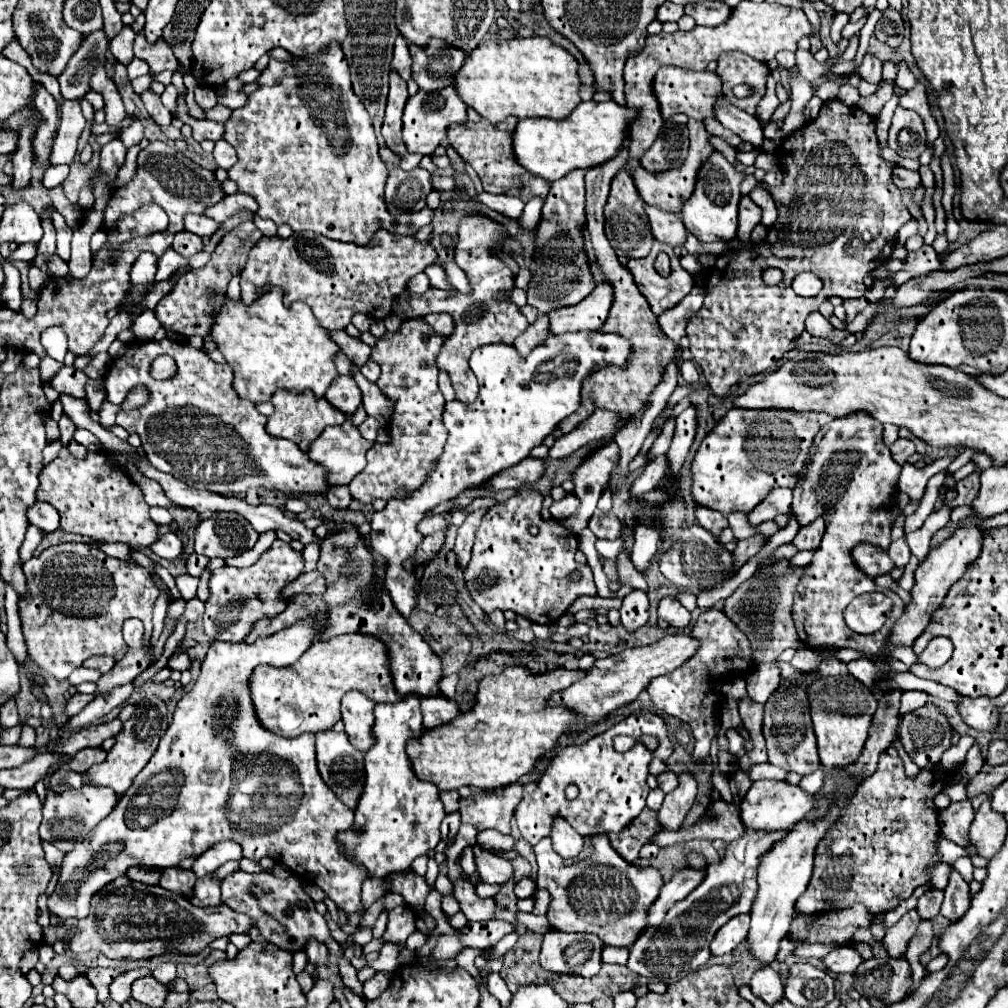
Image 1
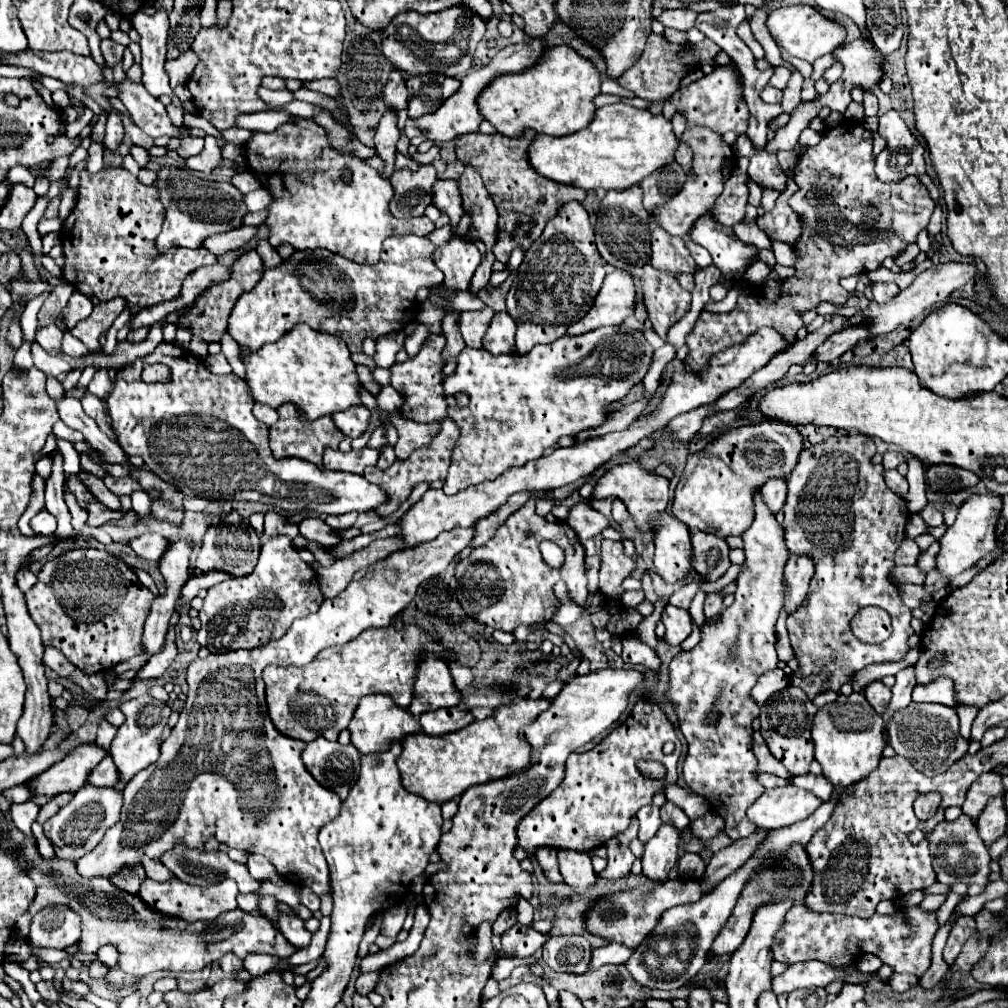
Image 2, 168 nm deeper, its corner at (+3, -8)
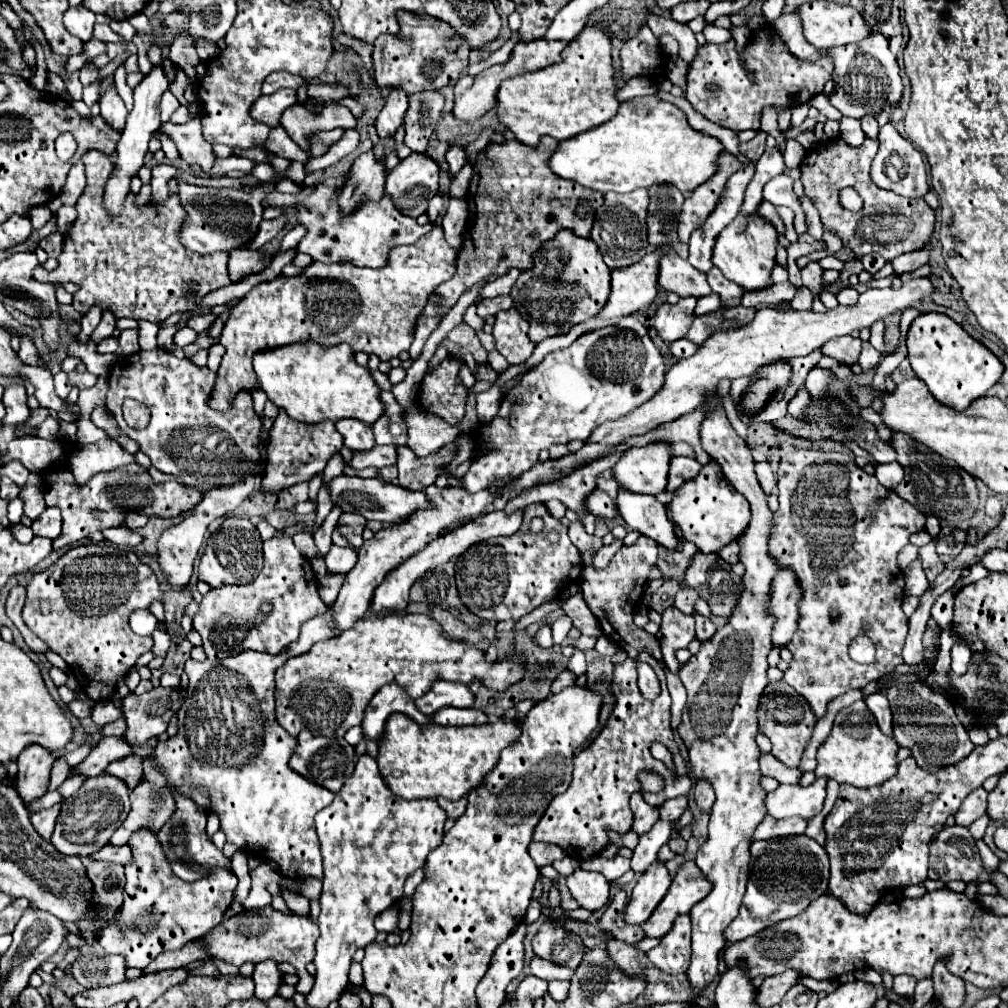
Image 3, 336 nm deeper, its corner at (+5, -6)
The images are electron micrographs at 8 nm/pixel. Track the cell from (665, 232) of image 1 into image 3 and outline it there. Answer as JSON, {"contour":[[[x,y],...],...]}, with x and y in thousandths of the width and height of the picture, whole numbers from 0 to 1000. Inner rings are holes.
{"contour":[[[667,247],[657,253],[655,259],[655,285],[663,291],[671,291],[673,295],[698,295],[704,293],[706,287],[700,279],[698,271],[692,271],[681,257],[675,257]]]}

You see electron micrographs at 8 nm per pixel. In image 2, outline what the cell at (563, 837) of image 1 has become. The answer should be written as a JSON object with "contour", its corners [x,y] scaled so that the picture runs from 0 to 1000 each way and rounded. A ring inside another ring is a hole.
{"contour":[[[554,842],[554,856],[560,876],[563,876],[573,888],[579,888],[581,882],[591,874],[591,866],[587,862],[583,846]]]}

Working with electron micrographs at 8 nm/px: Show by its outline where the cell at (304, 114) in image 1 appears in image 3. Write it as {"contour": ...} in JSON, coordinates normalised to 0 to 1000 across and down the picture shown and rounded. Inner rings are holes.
{"contour":[[[339,176],[325,178],[323,184],[315,184],[313,189],[304,197],[306,205],[296,205],[296,217],[306,227],[304,235],[296,241],[298,251],[306,251],[317,261],[349,261],[355,265],[377,267],[385,261],[385,251],[389,245],[413,241],[419,233],[423,233],[429,227],[427,221],[417,225],[411,217],[395,211],[395,207],[383,193],[375,201],[365,199],[353,211],[339,215],[335,211],[335,201],[327,199],[337,182]]]}

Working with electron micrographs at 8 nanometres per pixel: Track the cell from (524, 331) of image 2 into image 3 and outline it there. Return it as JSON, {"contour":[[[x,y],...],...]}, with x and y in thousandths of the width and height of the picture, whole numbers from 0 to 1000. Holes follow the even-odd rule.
{"contour":[[[556,229],[550,239],[544,239],[530,253],[530,263],[530,267],[516,271],[506,291],[512,299],[512,307],[520,314],[544,314],[544,320],[526,318],[524,332],[530,340],[563,330],[565,324],[593,313],[601,303],[605,293],[605,267],[597,259],[597,253],[589,245],[587,237],[577,237],[569,231]]]}

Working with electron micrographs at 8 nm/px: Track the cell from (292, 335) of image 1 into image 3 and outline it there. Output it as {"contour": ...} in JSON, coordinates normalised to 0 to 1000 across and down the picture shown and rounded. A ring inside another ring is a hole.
{"contour":[[[312,340],[284,342],[268,350],[254,350],[252,368],[266,396],[300,420],[355,416],[361,422],[369,422],[381,410],[377,386],[367,366],[351,358],[351,348],[343,340],[325,346]]]}

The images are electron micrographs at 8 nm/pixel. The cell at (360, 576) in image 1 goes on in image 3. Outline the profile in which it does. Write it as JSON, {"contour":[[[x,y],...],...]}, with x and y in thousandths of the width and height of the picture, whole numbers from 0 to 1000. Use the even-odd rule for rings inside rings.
{"contour":[[[433,676],[421,691],[413,693],[413,699],[421,709],[429,711],[438,701],[470,701],[470,688],[464,680],[452,676]]]}

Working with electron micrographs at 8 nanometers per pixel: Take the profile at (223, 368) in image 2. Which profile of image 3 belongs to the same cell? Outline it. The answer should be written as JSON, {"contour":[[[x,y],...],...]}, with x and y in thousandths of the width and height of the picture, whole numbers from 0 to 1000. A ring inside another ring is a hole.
{"contour":[[[218,340],[208,344],[208,348],[206,348],[206,364],[208,364],[210,368],[214,368],[214,366],[216,366],[220,352],[222,352],[222,346],[220,346],[220,342],[218,342]]]}

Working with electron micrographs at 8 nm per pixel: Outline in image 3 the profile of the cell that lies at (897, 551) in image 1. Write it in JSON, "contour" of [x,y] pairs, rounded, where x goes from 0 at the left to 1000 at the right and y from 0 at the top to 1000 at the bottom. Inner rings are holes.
{"contour":[[[901,539],[901,541],[893,547],[893,551],[891,551],[891,561],[893,561],[895,564],[899,564],[909,553],[911,553],[911,543],[905,541],[905,539]]]}

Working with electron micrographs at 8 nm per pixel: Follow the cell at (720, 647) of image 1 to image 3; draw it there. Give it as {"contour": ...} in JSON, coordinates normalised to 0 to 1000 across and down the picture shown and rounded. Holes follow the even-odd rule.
{"contour":[[[718,406],[700,408],[694,420],[694,439],[696,445],[716,463],[718,475],[742,495],[746,503],[746,515],[738,533],[732,535],[734,559],[740,563],[740,568],[736,572],[738,588],[734,592],[734,600],[722,618],[710,626],[708,634],[698,636],[692,650],[675,660],[673,668],[683,686],[683,695],[677,703],[677,717],[673,721],[673,727],[685,747],[687,767],[692,769],[692,765],[696,765],[696,769],[706,777],[710,785],[710,797],[706,801],[702,816],[702,832],[696,836],[690,848],[690,858],[704,872],[706,884],[685,904],[687,955],[681,963],[681,969],[685,973],[687,987],[681,995],[687,999],[712,963],[712,951],[720,936],[718,922],[732,908],[736,890],[740,886],[744,858],[742,840],[746,836],[748,822],[760,811],[760,785],[754,781],[754,745],[748,731],[752,727],[752,695],[758,682],[762,680],[760,652],[766,644],[764,628],[768,612],[762,610],[760,598],[764,596],[764,576],[768,574],[768,568],[772,568],[772,561],[768,561],[768,555],[762,549],[766,507],[762,505],[760,491],[756,489],[752,475],[748,473],[748,455],[744,451],[744,445],[740,443],[738,436],[732,434],[732,430],[726,426]]]}

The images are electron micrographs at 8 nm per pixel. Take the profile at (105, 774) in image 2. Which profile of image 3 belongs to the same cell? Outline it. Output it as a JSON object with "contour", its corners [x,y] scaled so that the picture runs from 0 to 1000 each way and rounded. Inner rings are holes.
{"contour":[[[129,749],[125,753],[113,755],[113,759],[109,759],[107,767],[115,769],[115,771],[121,771],[125,775],[125,779],[129,779],[129,783],[133,783],[133,779],[137,779],[141,775],[141,771],[143,771],[141,751]]]}

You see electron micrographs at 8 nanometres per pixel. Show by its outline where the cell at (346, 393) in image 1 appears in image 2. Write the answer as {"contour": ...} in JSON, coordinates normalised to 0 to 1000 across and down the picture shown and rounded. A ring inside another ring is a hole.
{"contour":[[[349,402],[343,408],[329,412],[329,418],[341,432],[353,436],[355,432],[361,430],[365,422],[365,414],[367,414],[367,408],[361,402]]]}

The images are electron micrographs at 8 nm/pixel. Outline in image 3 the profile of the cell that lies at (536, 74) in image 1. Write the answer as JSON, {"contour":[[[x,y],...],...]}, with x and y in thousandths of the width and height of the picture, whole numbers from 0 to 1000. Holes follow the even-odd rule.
{"contour":[[[587,25],[573,35],[573,45],[558,53],[556,63],[502,78],[494,90],[494,118],[526,146],[532,146],[540,134],[562,140],[605,120],[615,106],[611,90],[605,33],[597,25]]]}

